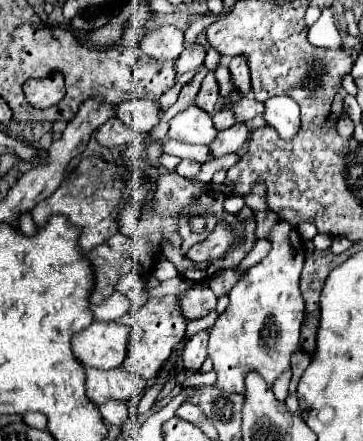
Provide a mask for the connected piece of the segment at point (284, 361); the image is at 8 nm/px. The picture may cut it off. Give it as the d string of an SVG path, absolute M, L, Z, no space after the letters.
M286 220L278 222L272 228L272 234L268 236L272 242L270 254L258 262L254 268L250 268L230 290L230 304L228 308L218 316L212 332L210 332L210 344L208 344L208 354L214 362L214 372L216 372L216 388L228 390L228 392L238 392L244 394L244 376L248 370L256 370L268 386L272 388L276 378L282 376L286 370L290 370L290 358L294 352L304 352L300 346L300 328L304 322L304 300L300 294L300 272L302 272L302 262L304 262L304 242L300 234L296 232L294 226L290 226Z

